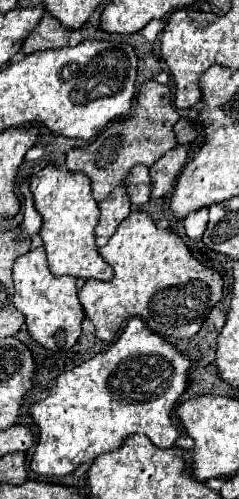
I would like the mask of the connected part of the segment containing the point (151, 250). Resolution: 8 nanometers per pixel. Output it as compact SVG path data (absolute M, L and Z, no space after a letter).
M147 211L129 213L129 217L119 225L119 229L107 241L107 245L99 249L99 253L113 267L115 275L111 281L89 279L85 283L85 287L79 291L79 299L85 307L87 317L95 325L97 339L101 339L103 343L111 343L117 337L117 333L127 317L141 317L153 333L165 335L165 337L175 337L175 339L189 339L201 329L201 323L205 321L207 313L223 297L221 273L203 265L199 259L195 259L191 249L185 245L185 241L175 231L157 227Z

